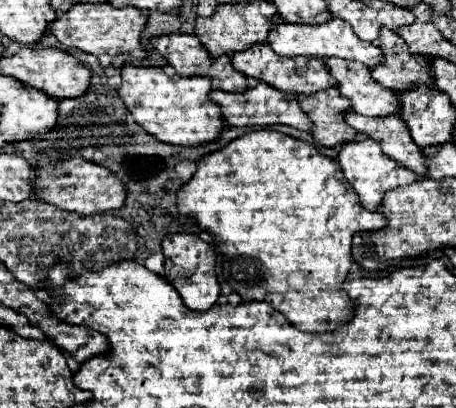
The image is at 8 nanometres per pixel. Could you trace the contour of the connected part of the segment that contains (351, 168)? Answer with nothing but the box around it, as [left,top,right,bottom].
[339,139,417,211]

